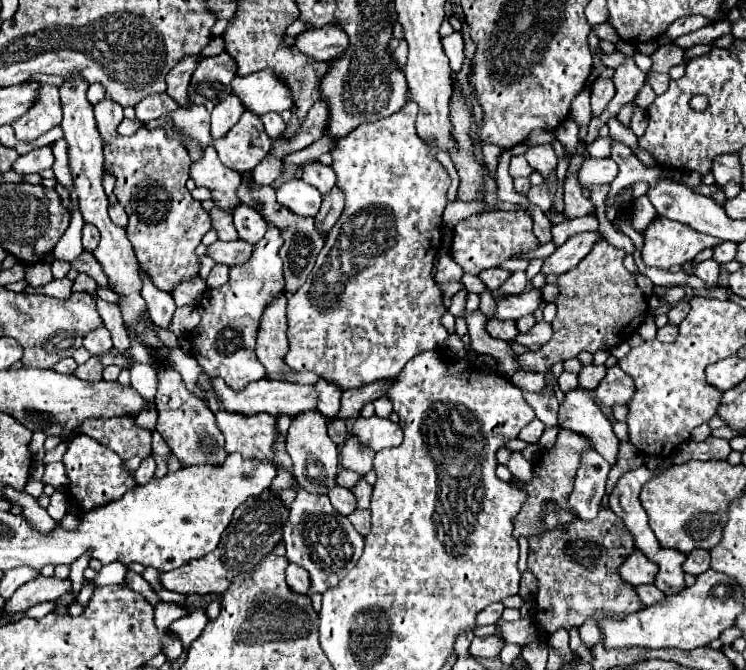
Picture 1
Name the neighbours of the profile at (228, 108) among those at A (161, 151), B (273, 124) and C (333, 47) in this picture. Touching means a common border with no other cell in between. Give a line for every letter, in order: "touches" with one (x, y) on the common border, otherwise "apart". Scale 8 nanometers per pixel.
A: apart
B: apart
C: apart

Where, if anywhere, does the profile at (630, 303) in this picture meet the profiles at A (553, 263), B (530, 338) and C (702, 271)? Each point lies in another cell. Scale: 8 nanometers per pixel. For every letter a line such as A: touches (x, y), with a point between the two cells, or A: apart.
A: touches (582, 258)
B: touches (551, 337)
C: apart

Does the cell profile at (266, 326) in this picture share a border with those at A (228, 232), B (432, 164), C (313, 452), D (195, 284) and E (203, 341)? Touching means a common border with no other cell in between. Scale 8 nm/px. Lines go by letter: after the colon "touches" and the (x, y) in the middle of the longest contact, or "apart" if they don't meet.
A: apart
B: touches (287, 336)
C: apart
D: apart
E: touches (257, 333)

